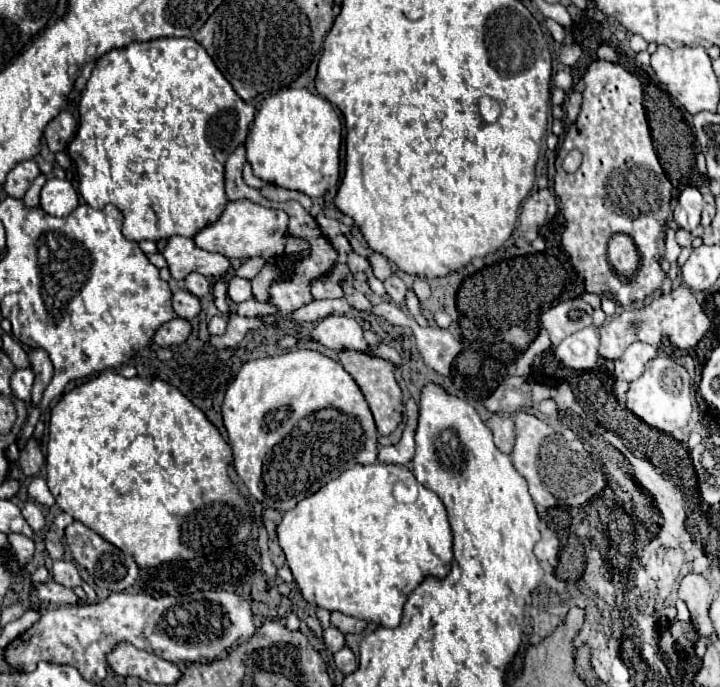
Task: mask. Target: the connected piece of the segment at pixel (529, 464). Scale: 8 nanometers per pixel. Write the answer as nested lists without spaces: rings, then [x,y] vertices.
[[[515,413],[515,447],[511,453],[515,469],[527,479],[533,501],[541,507],[581,507],[605,489],[605,475],[581,441],[567,441],[535,415]]]

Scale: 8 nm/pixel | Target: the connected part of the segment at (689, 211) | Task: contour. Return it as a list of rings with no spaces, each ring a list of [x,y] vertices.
[[[687,187],[681,191],[681,195],[677,199],[673,219],[681,229],[693,231],[701,221],[701,209],[703,209],[701,191],[695,187]]]

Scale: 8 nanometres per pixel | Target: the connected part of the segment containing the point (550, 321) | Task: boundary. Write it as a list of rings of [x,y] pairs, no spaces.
[[[581,297],[563,301],[563,303],[551,307],[547,313],[543,313],[541,325],[547,329],[552,347],[557,347],[563,337],[589,327],[591,313],[593,313],[593,309]]]

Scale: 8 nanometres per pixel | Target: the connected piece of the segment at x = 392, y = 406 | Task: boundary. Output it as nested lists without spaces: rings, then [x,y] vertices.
[[[351,349],[339,351],[337,361],[353,377],[353,381],[357,383],[357,387],[365,395],[365,399],[369,403],[369,409],[371,409],[371,413],[375,417],[375,425],[379,429],[379,435],[393,433],[395,427],[403,419],[403,401],[401,401],[401,389],[399,389],[397,379],[395,379],[395,371],[397,371],[395,363],[379,359],[379,357],[371,357],[371,355],[361,353],[361,351],[351,351]]]

